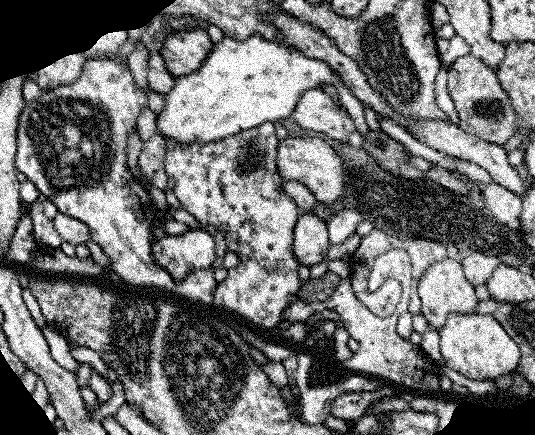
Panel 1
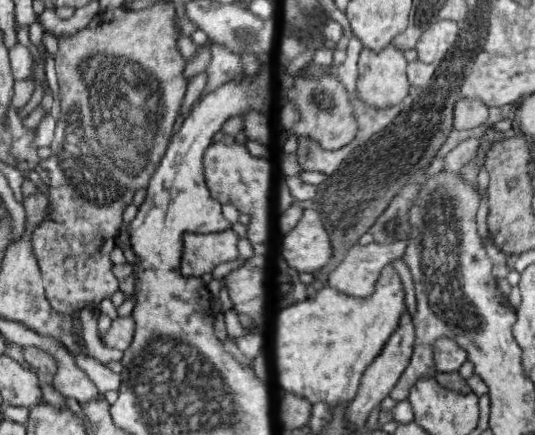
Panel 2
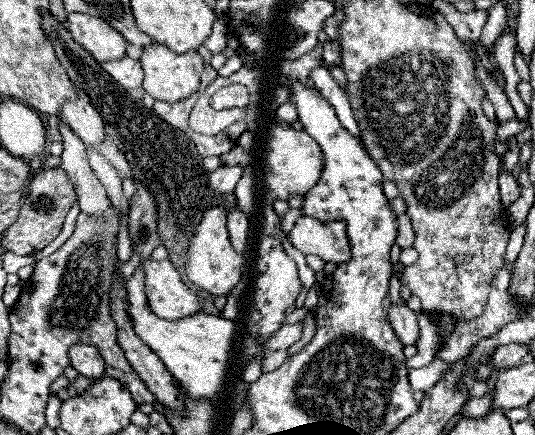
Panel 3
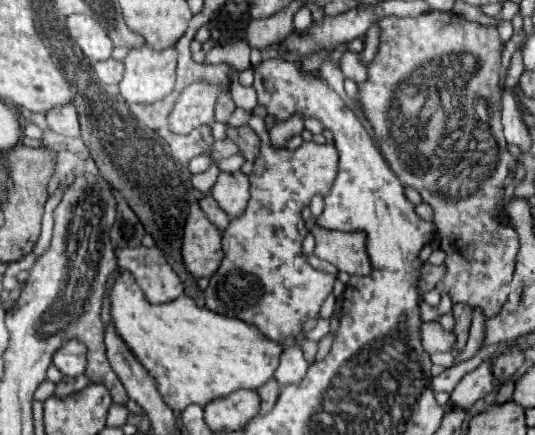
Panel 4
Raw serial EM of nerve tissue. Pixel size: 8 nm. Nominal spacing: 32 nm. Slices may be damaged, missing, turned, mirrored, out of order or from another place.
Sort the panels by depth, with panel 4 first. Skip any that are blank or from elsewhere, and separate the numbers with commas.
4, 2, 3, 1

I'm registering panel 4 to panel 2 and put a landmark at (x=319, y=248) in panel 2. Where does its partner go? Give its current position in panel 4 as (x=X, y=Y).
(x=189, y=250)

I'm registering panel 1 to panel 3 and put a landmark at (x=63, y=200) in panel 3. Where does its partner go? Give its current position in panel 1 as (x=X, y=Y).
(x=475, y=123)

